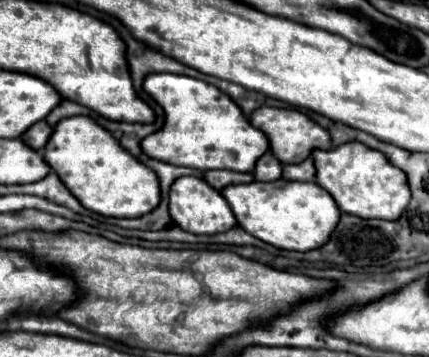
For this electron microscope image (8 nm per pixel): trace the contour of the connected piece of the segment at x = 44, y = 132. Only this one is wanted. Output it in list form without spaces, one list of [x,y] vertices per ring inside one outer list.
[[[39,121],[39,123],[35,123],[33,127],[29,127],[29,129],[21,135],[21,139],[23,139],[29,147],[35,147],[35,149],[39,151],[39,149],[43,149],[43,147],[47,145],[51,133],[53,133],[53,127],[49,127],[45,121]]]

